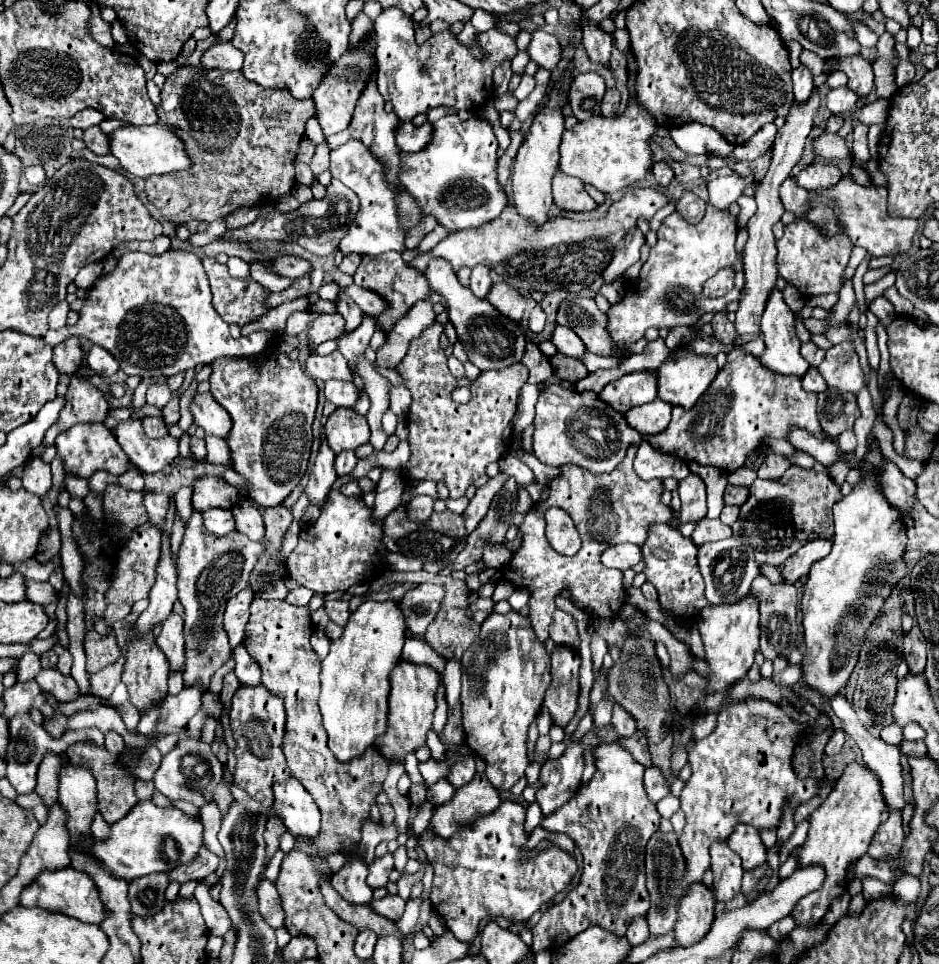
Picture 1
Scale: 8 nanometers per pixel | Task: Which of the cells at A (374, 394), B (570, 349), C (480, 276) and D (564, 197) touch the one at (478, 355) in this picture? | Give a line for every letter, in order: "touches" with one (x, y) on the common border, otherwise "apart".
A: apart
B: apart
C: touches (474, 293)
D: apart

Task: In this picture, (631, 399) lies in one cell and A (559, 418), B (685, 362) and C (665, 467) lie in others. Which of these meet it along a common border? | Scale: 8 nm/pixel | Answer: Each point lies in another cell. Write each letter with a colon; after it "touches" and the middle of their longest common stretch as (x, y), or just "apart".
A: touches (609, 405)
B: touches (655, 382)
C: apart

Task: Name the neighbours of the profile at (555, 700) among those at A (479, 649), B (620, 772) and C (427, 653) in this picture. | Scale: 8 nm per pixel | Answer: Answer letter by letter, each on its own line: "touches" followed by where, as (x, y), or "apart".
A: touches (551, 679)
B: apart
C: apart

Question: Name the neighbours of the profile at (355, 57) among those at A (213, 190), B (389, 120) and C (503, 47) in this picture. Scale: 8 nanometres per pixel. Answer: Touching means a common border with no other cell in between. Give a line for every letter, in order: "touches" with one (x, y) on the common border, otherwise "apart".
A: touches (315, 106)
B: touches (354, 106)
C: touches (374, 56)

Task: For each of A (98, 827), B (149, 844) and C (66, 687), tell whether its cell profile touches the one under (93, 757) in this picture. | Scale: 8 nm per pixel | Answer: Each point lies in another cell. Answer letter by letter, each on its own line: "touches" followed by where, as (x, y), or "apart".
A: touches (103, 817)
B: touches (125, 815)
C: apart

